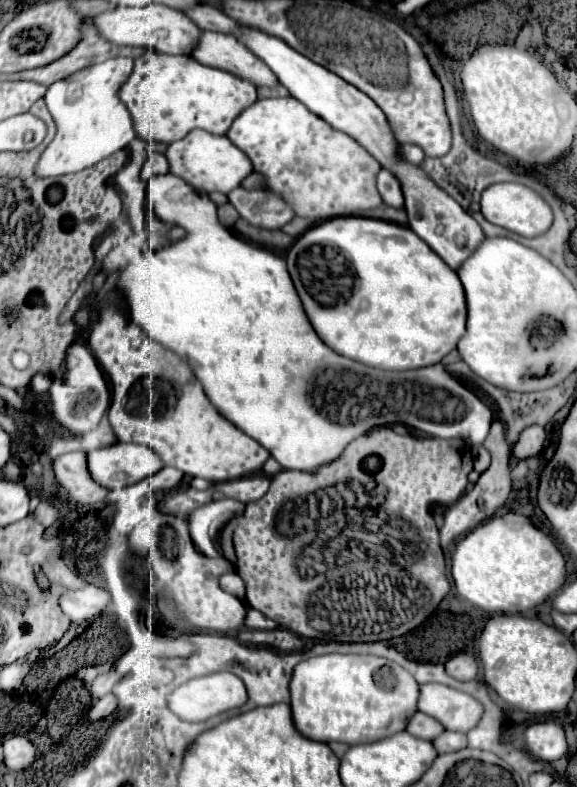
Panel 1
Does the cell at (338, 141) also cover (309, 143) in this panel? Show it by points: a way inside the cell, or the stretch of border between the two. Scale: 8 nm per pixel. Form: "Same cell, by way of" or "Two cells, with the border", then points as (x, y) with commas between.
Same cell, by way of (325, 150)

